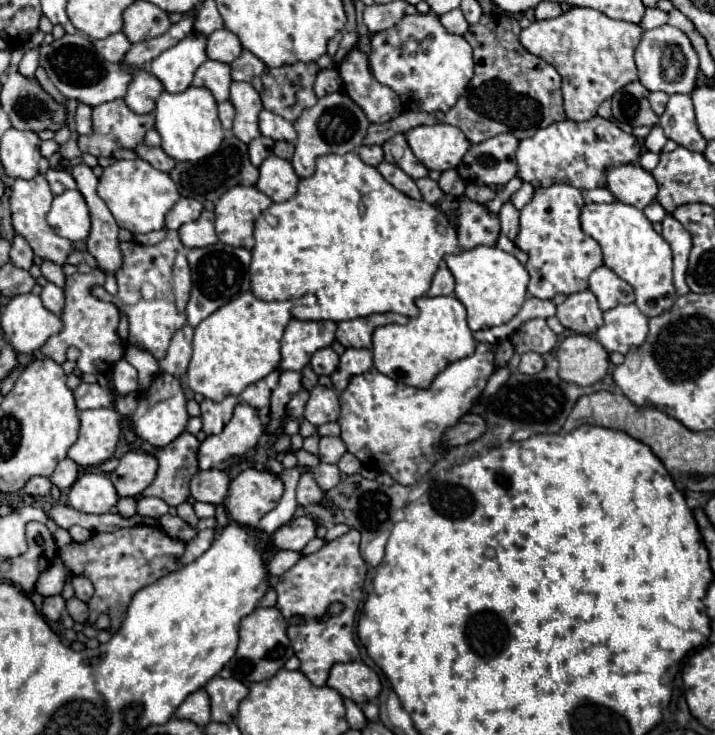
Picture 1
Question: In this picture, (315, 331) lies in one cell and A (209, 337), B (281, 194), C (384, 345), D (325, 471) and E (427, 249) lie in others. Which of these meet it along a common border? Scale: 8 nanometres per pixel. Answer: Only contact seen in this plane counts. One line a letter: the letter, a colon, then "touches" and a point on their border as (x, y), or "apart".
A: touches (280, 342)
B: apart
C: apart
D: apart
E: touches (314, 320)

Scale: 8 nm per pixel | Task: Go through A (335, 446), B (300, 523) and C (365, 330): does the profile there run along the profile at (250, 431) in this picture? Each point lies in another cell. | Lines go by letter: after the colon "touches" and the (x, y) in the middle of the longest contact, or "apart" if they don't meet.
A: apart
B: apart
C: apart

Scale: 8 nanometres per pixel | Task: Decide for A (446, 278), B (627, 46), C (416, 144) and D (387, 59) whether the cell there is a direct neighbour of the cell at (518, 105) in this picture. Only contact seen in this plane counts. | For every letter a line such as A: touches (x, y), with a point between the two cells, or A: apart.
A: apart
B: touches (543, 59)
C: touches (445, 123)
D: touches (463, 92)

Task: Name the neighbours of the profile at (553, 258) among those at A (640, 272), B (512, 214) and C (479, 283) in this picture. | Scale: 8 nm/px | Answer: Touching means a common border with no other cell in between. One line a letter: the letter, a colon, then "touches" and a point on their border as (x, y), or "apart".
A: touches (589, 234)
B: touches (518, 225)
C: touches (528, 279)

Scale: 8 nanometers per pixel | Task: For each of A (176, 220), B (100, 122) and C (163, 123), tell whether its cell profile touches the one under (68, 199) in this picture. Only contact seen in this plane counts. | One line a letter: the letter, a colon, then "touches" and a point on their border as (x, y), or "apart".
A: apart
B: apart
C: apart

